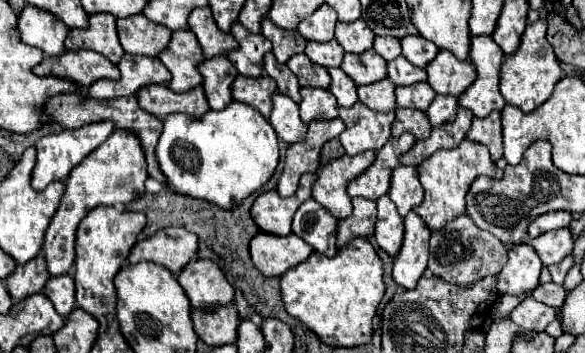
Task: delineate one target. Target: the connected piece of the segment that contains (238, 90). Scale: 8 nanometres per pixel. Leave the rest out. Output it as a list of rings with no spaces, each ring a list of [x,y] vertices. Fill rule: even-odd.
[[[266,74],[260,78],[238,76],[232,84],[232,98],[254,106],[264,118],[270,116],[274,92],[276,92],[276,82]]]

